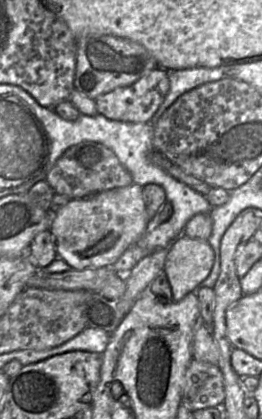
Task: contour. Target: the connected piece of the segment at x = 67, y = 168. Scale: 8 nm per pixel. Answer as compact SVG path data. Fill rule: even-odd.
M83 141L68 148L48 172L46 181L56 194L70 199L82 199L133 184L131 174L115 154L104 145L92 141Z

